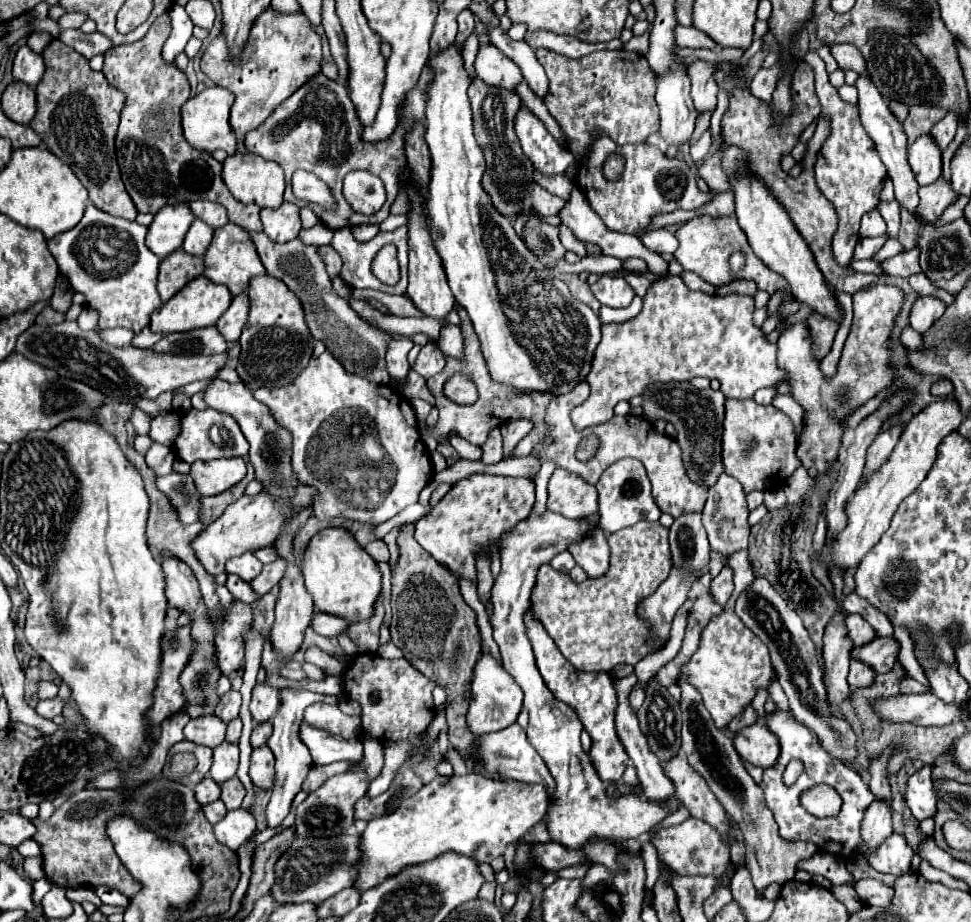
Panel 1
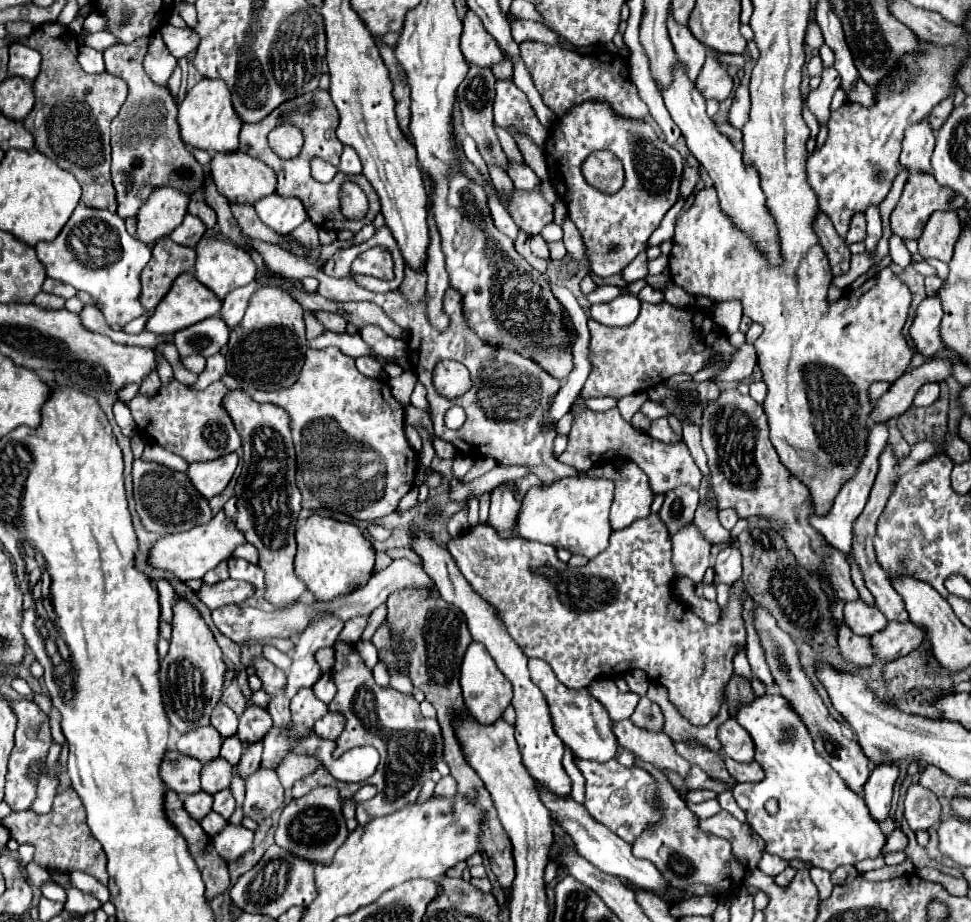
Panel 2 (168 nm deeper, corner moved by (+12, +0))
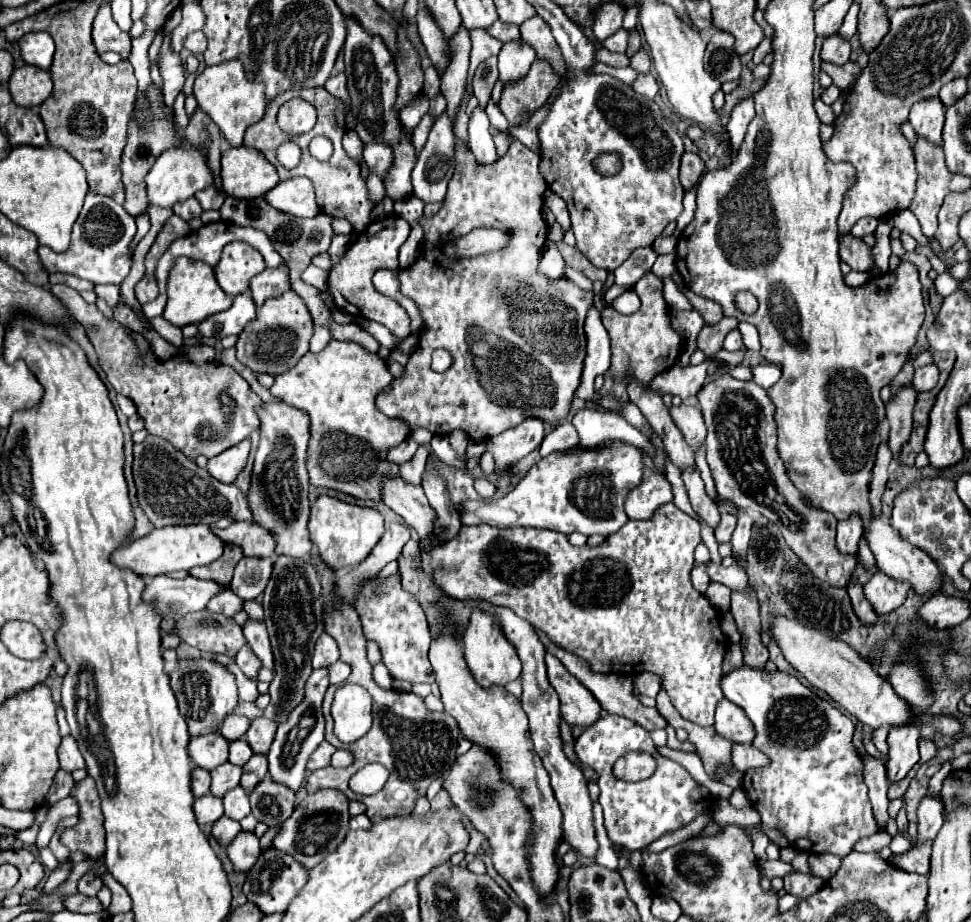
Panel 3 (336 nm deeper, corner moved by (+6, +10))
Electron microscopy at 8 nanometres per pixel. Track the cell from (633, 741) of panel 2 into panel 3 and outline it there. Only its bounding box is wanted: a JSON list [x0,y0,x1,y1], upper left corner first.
[536,630,666,730]

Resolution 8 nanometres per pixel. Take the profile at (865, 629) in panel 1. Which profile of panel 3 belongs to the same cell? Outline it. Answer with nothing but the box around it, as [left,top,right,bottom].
[864,572,910,614]

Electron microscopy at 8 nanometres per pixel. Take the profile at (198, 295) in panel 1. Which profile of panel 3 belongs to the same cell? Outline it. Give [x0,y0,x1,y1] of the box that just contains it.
[162,256,232,328]

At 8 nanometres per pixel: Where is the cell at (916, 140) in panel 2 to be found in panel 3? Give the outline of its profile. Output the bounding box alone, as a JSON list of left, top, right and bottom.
[910,96,944,144]

